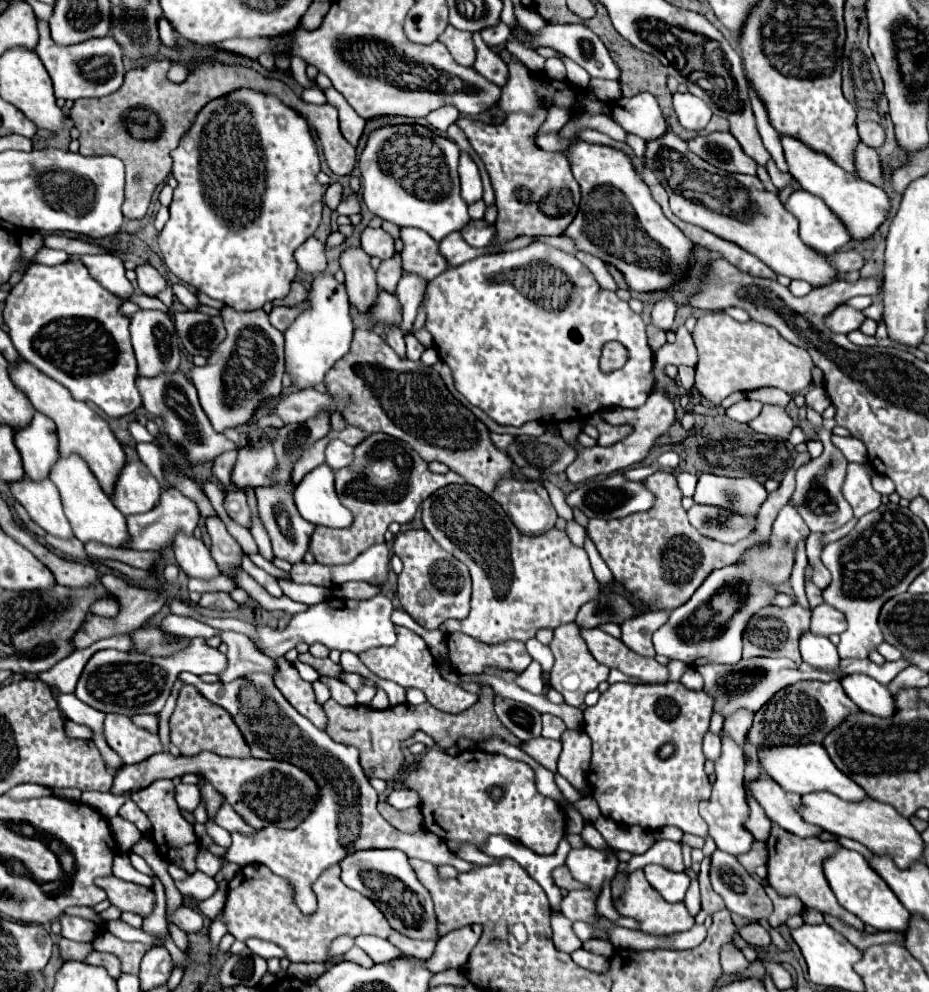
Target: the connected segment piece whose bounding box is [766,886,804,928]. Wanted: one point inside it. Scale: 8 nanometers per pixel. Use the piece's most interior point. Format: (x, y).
(783, 907)

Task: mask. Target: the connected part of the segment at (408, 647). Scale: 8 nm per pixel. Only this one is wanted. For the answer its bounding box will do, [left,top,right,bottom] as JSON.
[360,628,476,712]

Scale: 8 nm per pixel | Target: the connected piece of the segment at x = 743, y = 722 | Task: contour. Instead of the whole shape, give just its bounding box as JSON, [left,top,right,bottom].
[722,712,752,744]

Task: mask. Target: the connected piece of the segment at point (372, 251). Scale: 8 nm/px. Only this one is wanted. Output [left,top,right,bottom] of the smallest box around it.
[362,228,394,260]

